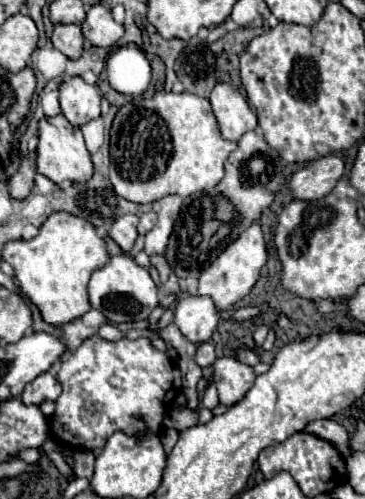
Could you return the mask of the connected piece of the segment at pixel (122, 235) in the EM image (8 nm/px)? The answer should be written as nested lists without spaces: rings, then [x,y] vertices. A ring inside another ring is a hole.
[[[124,214],[120,218],[114,220],[112,228],[110,228],[110,238],[124,250],[130,252],[130,248],[134,246],[134,240],[138,236],[136,226],[138,226],[138,216],[136,214]]]

